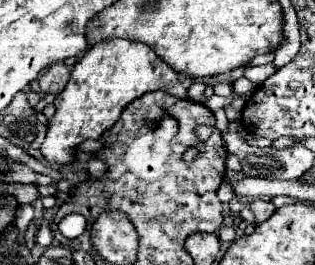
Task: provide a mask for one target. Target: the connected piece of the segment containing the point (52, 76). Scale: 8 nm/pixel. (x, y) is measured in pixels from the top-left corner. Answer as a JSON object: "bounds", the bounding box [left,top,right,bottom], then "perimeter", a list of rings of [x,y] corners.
{"bounds":[39,61,71,95],"perimeter":[[[59,61],[59,63],[53,63],[51,67],[47,67],[47,71],[41,73],[41,77],[39,77],[39,87],[41,87],[43,93],[53,93],[53,95],[57,95],[59,91],[63,91],[63,87],[65,87],[67,81],[69,81],[69,77],[71,77],[69,67],[67,67],[63,61]]]}

